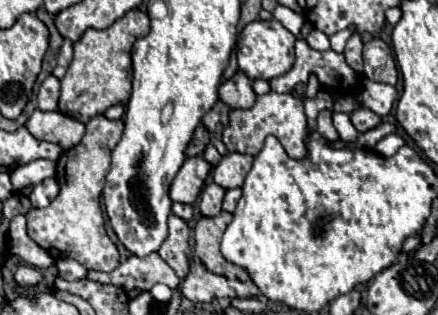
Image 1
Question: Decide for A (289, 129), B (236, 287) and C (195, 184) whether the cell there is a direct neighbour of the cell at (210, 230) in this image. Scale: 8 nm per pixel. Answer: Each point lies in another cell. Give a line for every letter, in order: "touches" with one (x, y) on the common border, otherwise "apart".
A: apart
B: touches (222, 275)
C: apart

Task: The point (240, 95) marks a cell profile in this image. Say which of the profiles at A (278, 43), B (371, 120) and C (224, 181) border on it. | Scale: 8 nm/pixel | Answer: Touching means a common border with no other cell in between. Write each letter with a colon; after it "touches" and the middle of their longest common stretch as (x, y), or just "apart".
A: touches (245, 75)
B: apart
C: apart

